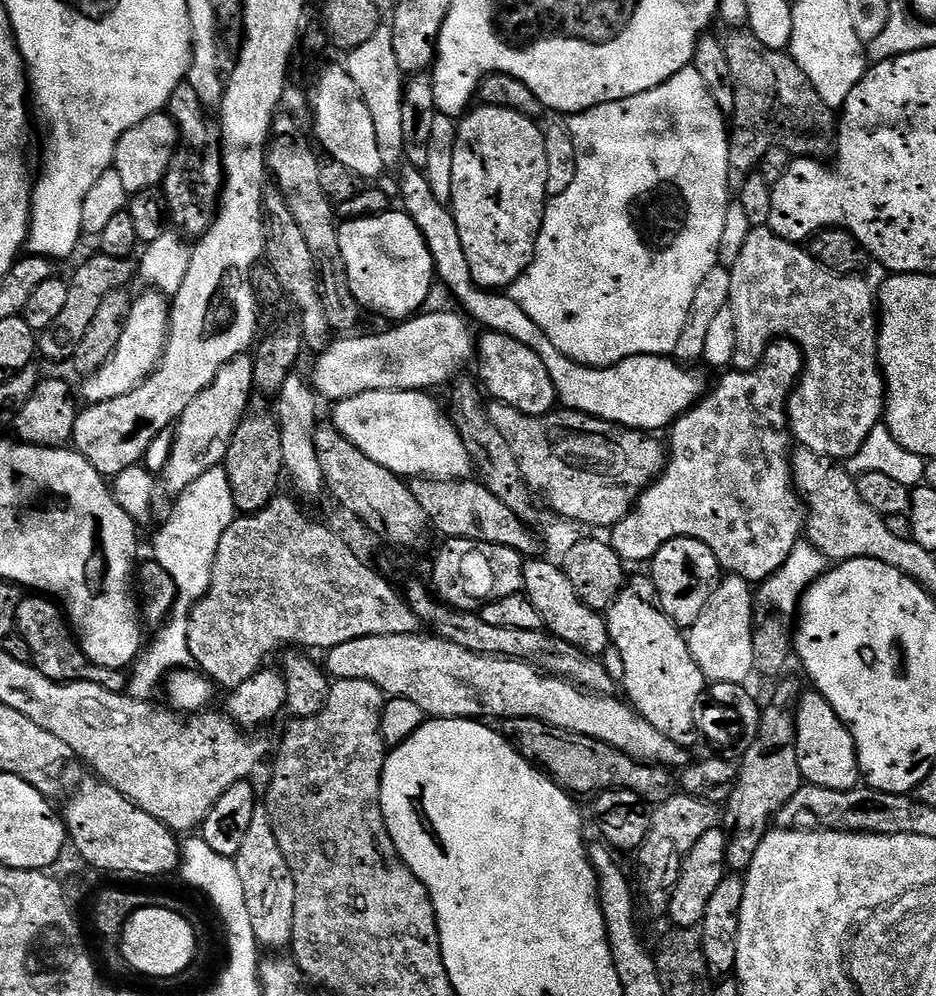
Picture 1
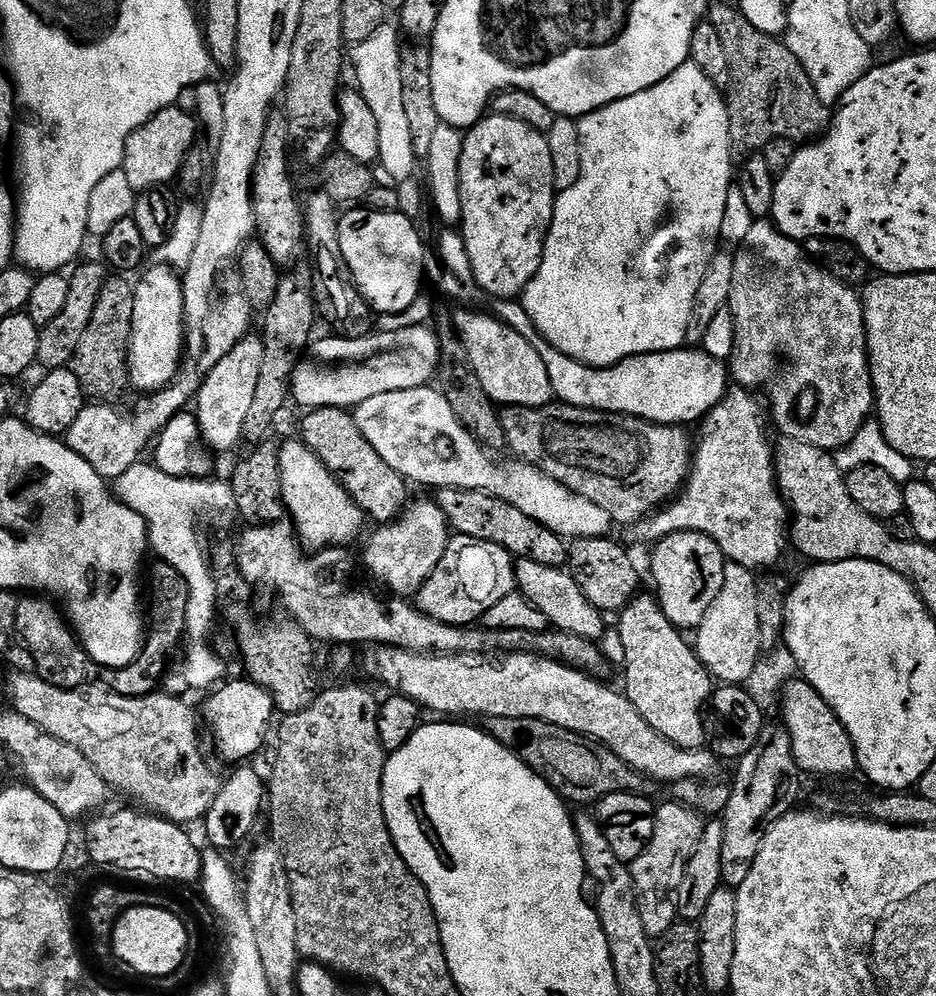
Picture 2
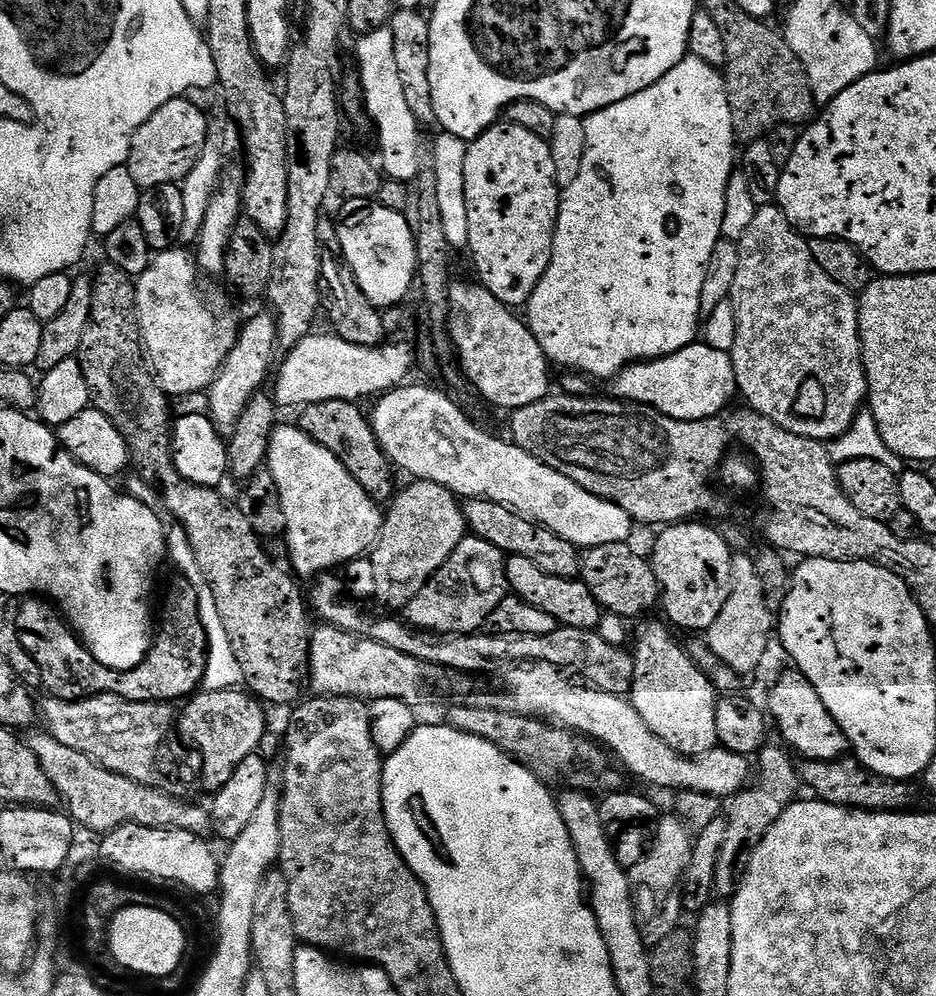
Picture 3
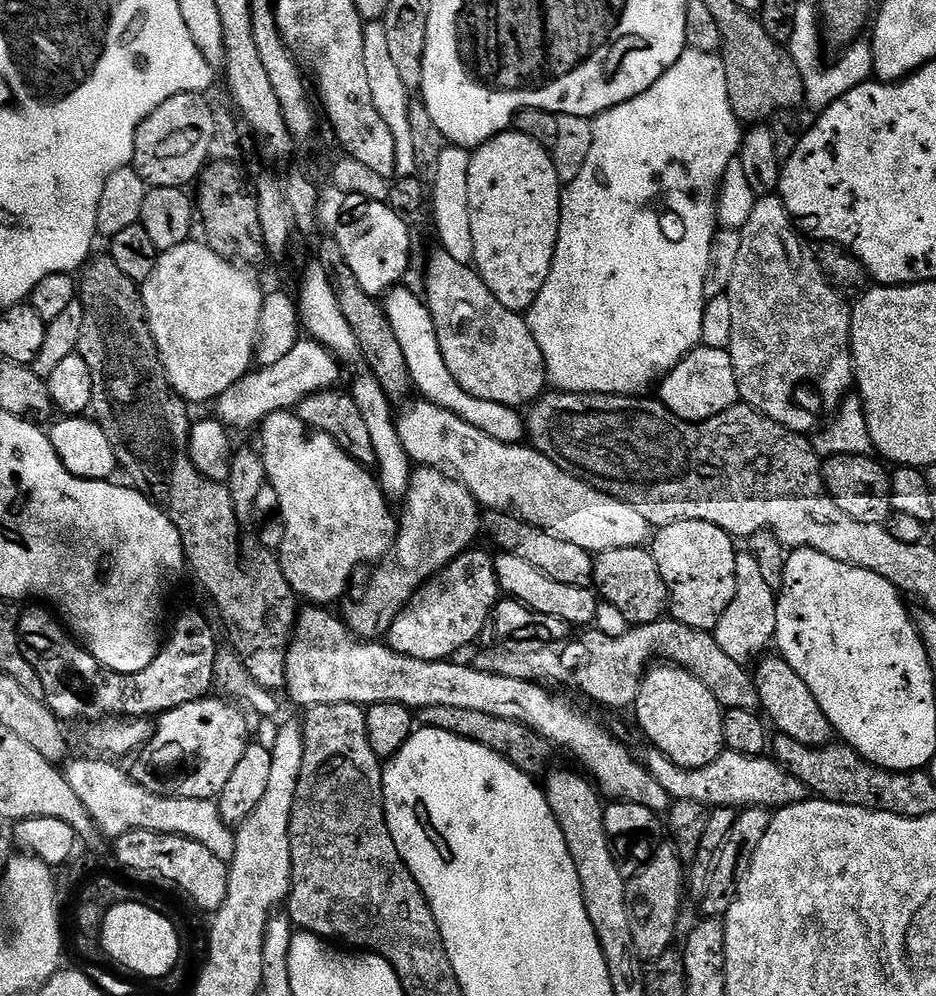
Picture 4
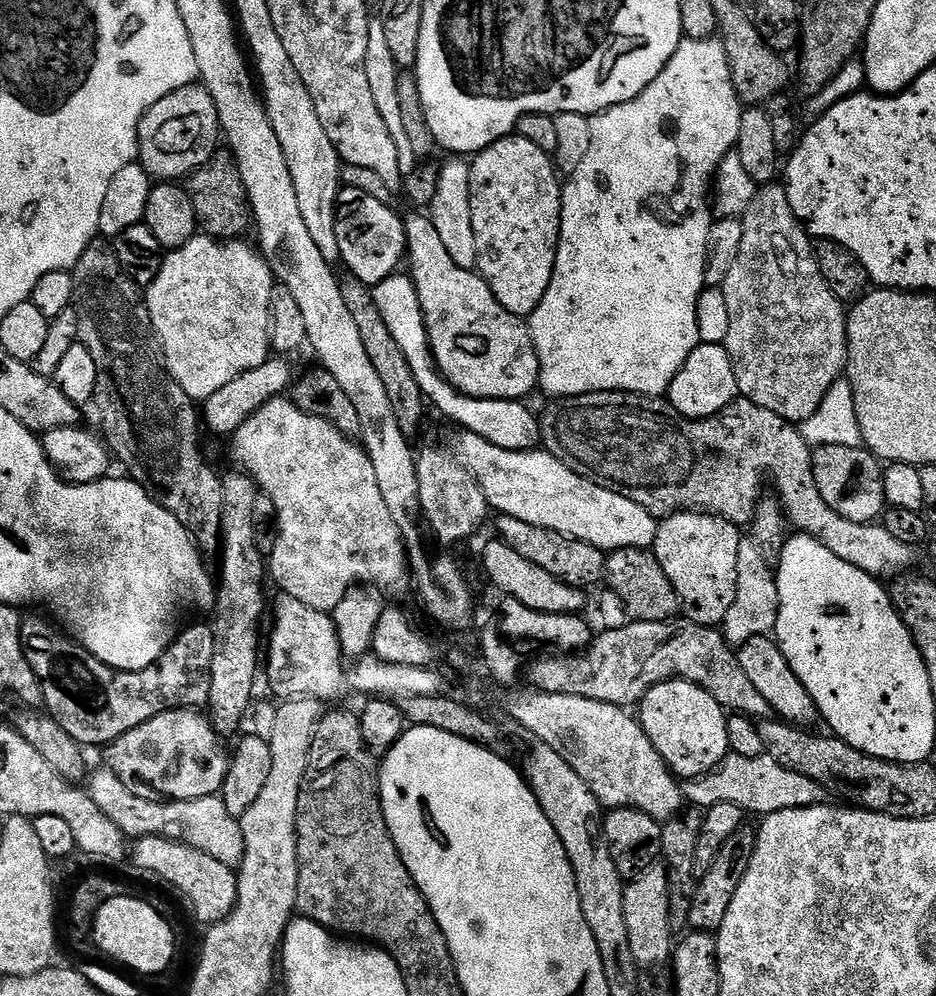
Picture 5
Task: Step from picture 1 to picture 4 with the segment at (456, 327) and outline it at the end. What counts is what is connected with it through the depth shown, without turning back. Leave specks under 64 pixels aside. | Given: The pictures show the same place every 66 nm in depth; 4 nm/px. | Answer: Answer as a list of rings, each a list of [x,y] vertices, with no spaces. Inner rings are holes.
[[[301,338],[274,366],[257,367],[244,376],[230,390],[226,390],[214,402],[215,419],[220,420],[229,430],[236,428],[253,428],[259,425],[270,414],[295,409],[297,404],[310,394],[321,390],[332,390],[340,380],[341,361],[328,349],[311,338]]]

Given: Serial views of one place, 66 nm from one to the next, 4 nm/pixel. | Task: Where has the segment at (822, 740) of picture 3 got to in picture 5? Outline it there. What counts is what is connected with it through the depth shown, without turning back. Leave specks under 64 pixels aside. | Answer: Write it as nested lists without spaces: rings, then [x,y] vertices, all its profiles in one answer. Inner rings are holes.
[[[771,635],[750,638],[745,644],[739,645],[735,653],[742,670],[749,676],[750,683],[758,689],[762,698],[766,698],[769,709],[779,719],[805,730],[811,729],[811,724],[820,720],[820,711],[816,709],[814,698],[810,698],[806,686],[802,686],[802,678],[794,674],[786,654],[782,654],[780,645]]]

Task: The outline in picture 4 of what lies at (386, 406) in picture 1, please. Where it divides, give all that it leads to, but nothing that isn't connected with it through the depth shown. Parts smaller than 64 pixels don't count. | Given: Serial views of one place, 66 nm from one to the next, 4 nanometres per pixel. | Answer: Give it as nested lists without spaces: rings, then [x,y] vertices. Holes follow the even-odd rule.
[[[427,402],[415,403],[409,403],[407,405],[409,408],[404,413],[399,413],[396,421],[398,438],[402,438],[402,446],[406,454],[417,465],[451,470],[460,483],[465,484],[474,494],[477,504],[485,509],[511,512],[520,519],[558,538],[566,538],[566,542],[574,542],[582,546],[582,550],[593,554],[615,548],[639,548],[649,539],[650,526],[646,518],[642,518],[642,514],[634,510],[634,506],[590,487],[586,481],[574,478],[569,472],[563,472],[561,468],[554,466],[554,462],[550,462],[548,456],[543,456],[535,448],[525,446],[523,443],[503,444],[482,434],[482,430],[474,430],[474,426],[450,414],[450,410],[442,410]]]

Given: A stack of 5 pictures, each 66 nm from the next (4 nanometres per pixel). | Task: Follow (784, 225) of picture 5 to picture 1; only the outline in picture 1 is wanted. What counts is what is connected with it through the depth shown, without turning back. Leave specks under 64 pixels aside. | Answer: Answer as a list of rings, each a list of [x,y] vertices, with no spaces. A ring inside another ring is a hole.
[[[754,228],[746,238],[746,246],[742,246],[742,254],[738,254],[738,262],[730,266],[730,298],[728,307],[734,310],[734,322],[738,330],[738,342],[734,350],[734,358],[731,367],[737,372],[749,372],[751,368],[760,365],[760,359],[764,357],[764,351],[774,340],[787,338],[795,342],[804,351],[804,373],[800,375],[800,382],[792,392],[792,397],[788,400],[788,427],[794,437],[795,443],[801,448],[814,450],[814,454],[829,456],[831,460],[837,462],[847,462],[858,450],[862,450],[862,442],[874,430],[874,426],[882,423],[884,415],[884,372],[880,368],[880,354],[878,344],[880,338],[880,326],[878,323],[878,305],[874,295],[874,288],[871,288],[866,281],[860,280],[859,275],[840,276],[837,272],[831,272],[822,267],[818,262],[814,262],[812,255],[799,243],[783,240],[778,234],[774,234],[771,228]]]

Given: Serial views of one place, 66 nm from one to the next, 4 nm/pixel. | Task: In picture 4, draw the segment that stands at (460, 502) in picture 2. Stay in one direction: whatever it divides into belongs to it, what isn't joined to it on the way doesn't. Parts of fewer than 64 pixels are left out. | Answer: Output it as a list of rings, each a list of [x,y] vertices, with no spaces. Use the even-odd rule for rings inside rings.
[[[495,510],[483,513],[482,532],[497,544],[500,552],[514,554],[517,558],[523,558],[525,562],[531,562],[537,570],[542,570],[542,574],[554,578],[554,582],[562,582],[565,586],[593,587],[592,579],[596,565],[593,553],[582,550],[582,546],[574,542],[566,542],[566,538],[558,538],[511,512]]]

